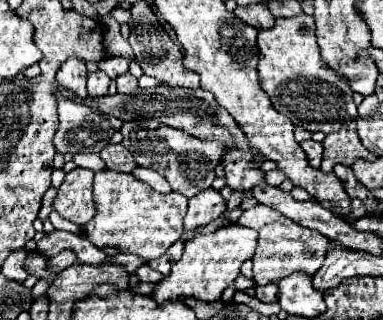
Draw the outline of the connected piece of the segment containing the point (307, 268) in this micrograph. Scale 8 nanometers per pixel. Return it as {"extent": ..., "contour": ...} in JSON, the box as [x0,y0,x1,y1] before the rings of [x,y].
{"extent":[237,205,333,285],"contour":[[[255,205],[247,211],[243,211],[243,215],[237,219],[239,225],[251,227],[259,233],[257,239],[257,251],[253,255],[253,281],[257,285],[267,285],[271,281],[279,281],[291,273],[307,273],[311,275],[323,261],[321,255],[317,255],[317,251],[313,253],[311,249],[317,247],[331,247],[333,241],[329,237],[323,237],[319,231],[313,229],[305,229],[299,227],[295,221],[291,221],[289,217],[281,215],[279,211],[265,207],[265,205]]]}

